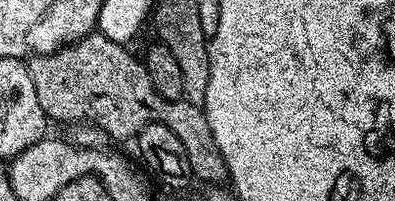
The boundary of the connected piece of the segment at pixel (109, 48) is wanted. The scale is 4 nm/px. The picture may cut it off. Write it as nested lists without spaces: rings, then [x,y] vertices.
[[[91,32],[85,34],[78,42],[71,42],[69,46],[62,46],[56,52],[51,54],[36,54],[33,55],[26,62],[28,72],[32,76],[32,84],[36,87],[36,97],[40,100],[40,108],[44,108],[47,119],[53,120],[54,118],[58,122],[74,122],[70,124],[81,124],[84,126],[93,126],[96,130],[101,130],[103,135],[107,139],[110,138],[130,138],[130,140],[137,139],[138,133],[142,131],[148,124],[164,124],[168,128],[172,128],[172,132],[176,132],[176,136],[180,136],[180,144],[184,144],[184,148],[190,153],[190,174],[193,177],[198,177],[202,182],[210,182],[206,184],[222,184],[227,181],[228,175],[226,172],[226,165],[224,160],[220,156],[220,152],[216,148],[216,140],[212,140],[212,128],[208,128],[208,120],[206,119],[205,109],[201,106],[191,106],[189,102],[185,100],[179,100],[173,102],[172,100],[164,100],[164,96],[160,96],[160,92],[156,92],[156,88],[152,88],[152,80],[148,80],[148,72],[145,65],[141,61],[138,62],[128,52],[129,49],[125,45],[120,43],[114,43],[108,39],[107,36],[100,34],[99,32]]]

